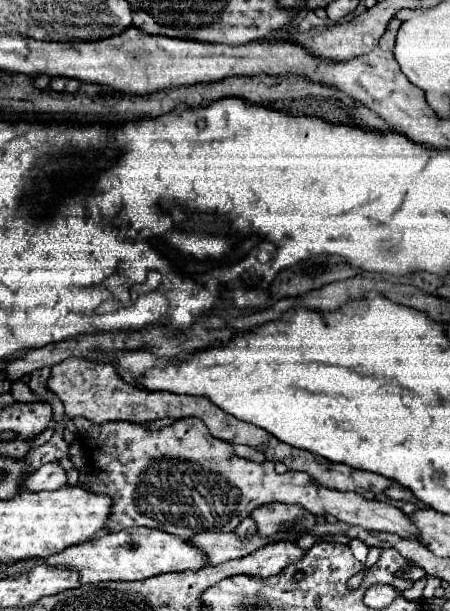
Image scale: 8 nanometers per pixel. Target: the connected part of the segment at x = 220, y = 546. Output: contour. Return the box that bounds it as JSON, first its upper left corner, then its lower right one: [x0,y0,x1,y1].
[187,533,271,565]

